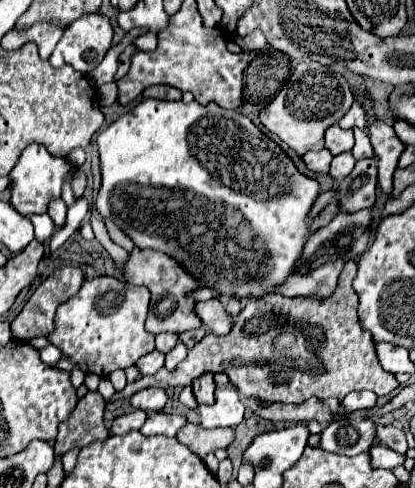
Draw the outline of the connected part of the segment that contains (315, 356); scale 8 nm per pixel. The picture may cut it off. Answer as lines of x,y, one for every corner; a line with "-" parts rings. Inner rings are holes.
347,262
347,266
343,268
337,288
331,296
327,298
319,298
319,296
297,296
297,298
287,298
281,294
275,294
275,298
271,298
271,302
263,304
263,302
247,302
247,306
239,312
237,320
233,322
233,330
227,336
213,336
213,334
205,334
205,338
189,350
183,366
179,366
179,370
175,372
167,372
165,368
159,370
155,375
141,376
135,382
127,384
121,392
115,392
113,400
119,398
131,398
135,392
143,390
147,387
167,388
167,386
187,386
191,384
195,378
201,378
203,374
211,372
225,372
231,380
231,384
239,390
239,394
243,396
255,396
263,402
291,402
291,404
301,404
305,400
309,400
311,396
315,398
339,398
343,400
349,392
353,390
371,390
377,396
385,396
391,394
395,388
399,388
399,382
395,380
393,374
385,372
379,366
377,360
377,350
375,350
375,342
371,338
371,334
367,334
367,330
363,330
359,326
359,318
357,318
357,306
359,306
359,296
353,290
353,278
357,274
357,264
355,262
-
301,324
307,324
305,330
299,330
-
283,328
297,328
297,344
289,350
277,350
273,346
275,336
283,330

